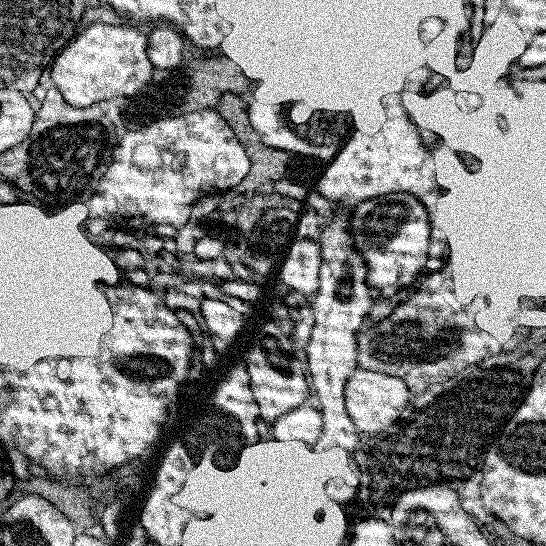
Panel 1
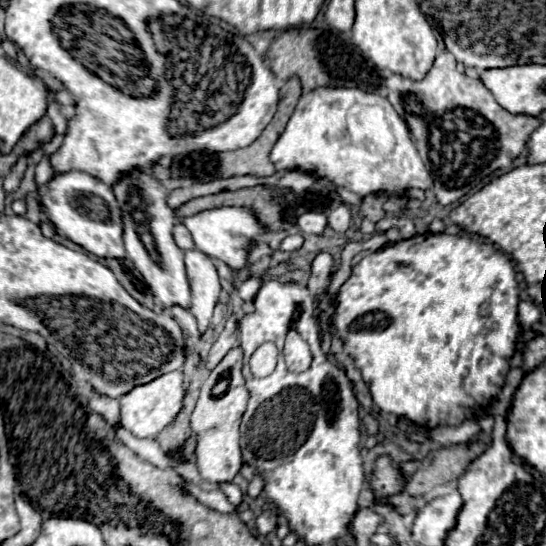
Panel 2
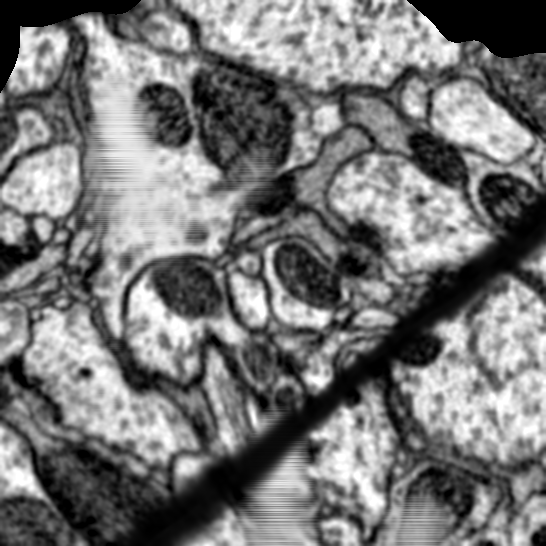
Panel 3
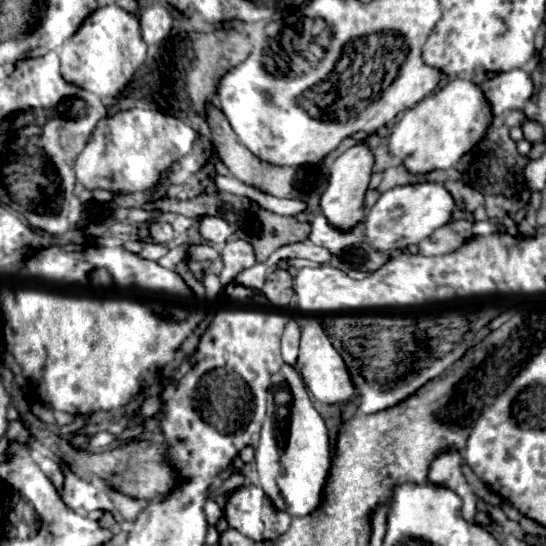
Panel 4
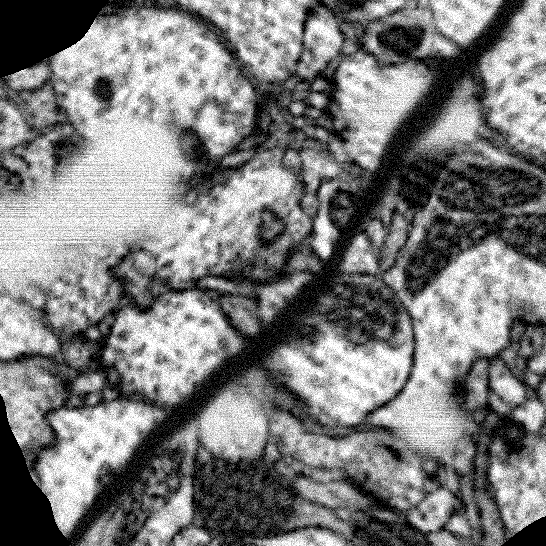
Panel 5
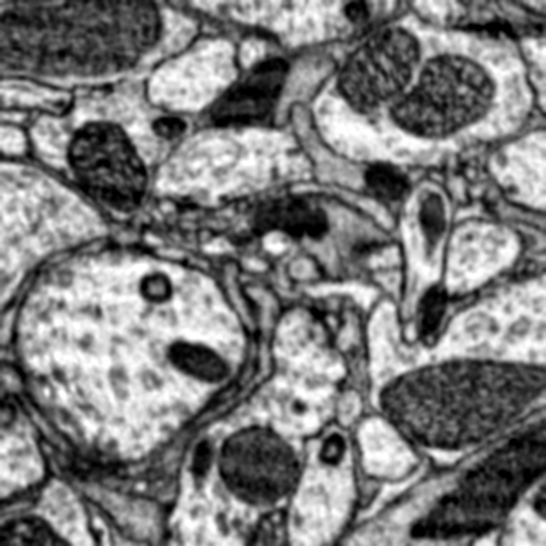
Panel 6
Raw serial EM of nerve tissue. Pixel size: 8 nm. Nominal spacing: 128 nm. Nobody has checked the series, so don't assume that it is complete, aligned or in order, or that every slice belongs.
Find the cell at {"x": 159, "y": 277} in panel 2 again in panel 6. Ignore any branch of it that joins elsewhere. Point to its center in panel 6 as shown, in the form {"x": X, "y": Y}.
{"x": 423, "y": 228}

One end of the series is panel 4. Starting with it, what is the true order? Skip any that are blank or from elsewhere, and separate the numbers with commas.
4, 6, 2, 1, 3, 5

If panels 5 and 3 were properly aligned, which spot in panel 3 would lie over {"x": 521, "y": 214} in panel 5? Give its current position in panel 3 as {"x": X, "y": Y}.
{"x": 195, "y": 117}

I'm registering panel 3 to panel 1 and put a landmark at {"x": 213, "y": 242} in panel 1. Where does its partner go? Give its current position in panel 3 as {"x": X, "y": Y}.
{"x": 360, "y": 279}

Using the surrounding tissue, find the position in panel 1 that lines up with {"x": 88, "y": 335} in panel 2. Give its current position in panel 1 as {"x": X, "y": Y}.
{"x": 439, "y": 353}

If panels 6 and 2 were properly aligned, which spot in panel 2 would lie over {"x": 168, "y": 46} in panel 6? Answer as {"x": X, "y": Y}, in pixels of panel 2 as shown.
{"x": 414, "y": 7}

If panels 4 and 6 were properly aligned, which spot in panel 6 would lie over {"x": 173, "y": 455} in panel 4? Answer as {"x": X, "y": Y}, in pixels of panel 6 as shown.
{"x": 205, "y": 507}

